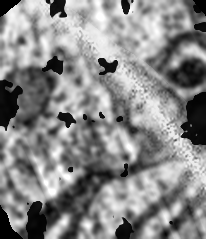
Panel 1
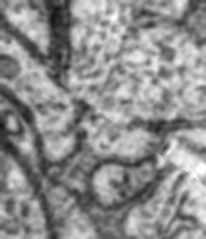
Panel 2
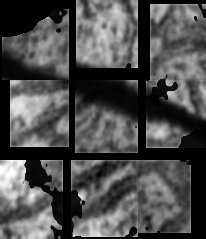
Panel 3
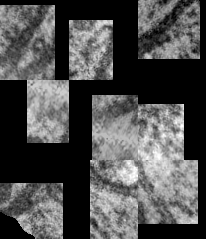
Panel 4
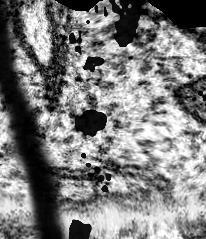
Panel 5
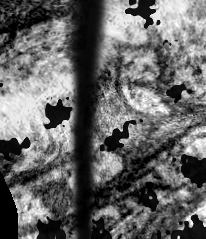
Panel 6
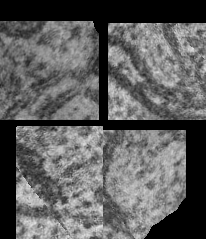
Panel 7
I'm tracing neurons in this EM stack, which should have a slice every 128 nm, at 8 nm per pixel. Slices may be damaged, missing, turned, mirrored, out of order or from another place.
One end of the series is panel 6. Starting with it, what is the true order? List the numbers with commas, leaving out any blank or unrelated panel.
6, 3, 4, 2, 5, 7, 1

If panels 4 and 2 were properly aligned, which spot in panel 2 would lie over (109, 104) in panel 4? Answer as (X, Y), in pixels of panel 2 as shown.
(76, 136)

